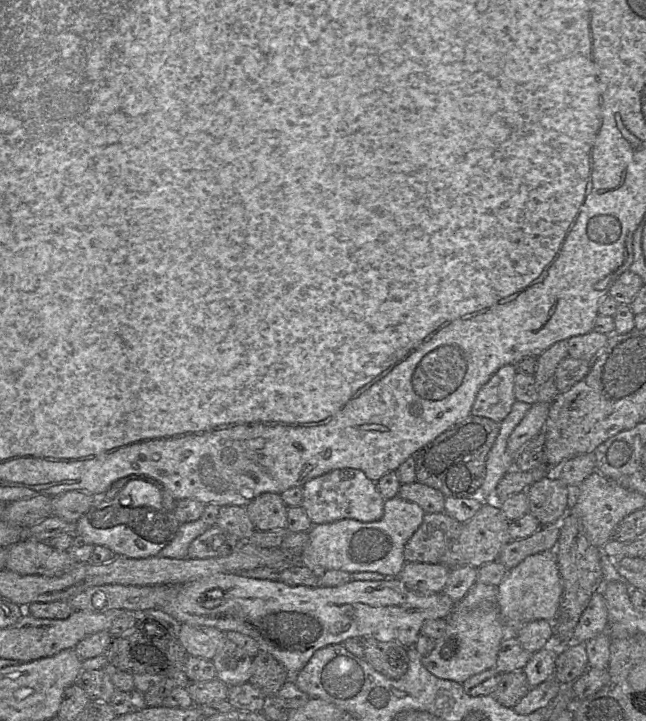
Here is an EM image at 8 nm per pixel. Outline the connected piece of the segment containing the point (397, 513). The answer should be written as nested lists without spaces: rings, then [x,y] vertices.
[[[396,496],[385,500],[384,513],[379,520],[362,522],[356,519],[341,519],[312,525],[308,531],[308,543],[300,556],[300,563],[317,571],[365,571],[377,572],[387,578],[397,577],[406,563],[405,544],[418,529],[425,514],[418,504]]]

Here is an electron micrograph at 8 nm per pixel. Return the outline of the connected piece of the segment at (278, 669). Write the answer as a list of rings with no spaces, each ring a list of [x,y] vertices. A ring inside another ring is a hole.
[[[259,651],[253,657],[250,683],[265,698],[273,698],[280,688],[290,679],[285,667],[267,652]]]

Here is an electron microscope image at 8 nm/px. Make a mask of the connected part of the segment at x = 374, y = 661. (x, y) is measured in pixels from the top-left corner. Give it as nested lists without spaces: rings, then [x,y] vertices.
[[[373,637],[362,638],[364,659],[389,679],[400,679],[408,669],[407,648],[395,641],[383,642]]]

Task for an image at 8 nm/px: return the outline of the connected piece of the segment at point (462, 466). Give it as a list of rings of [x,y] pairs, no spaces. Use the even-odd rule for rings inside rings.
[[[470,414],[412,455],[416,481],[439,490],[445,497],[478,497],[485,479],[486,460],[499,431],[500,423]]]

